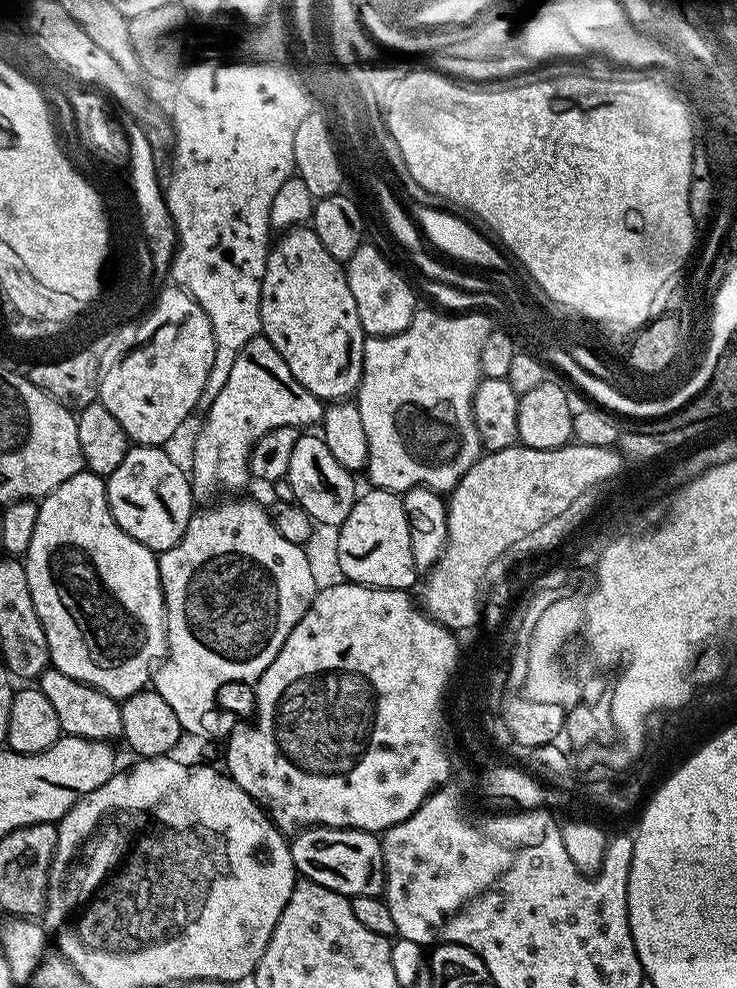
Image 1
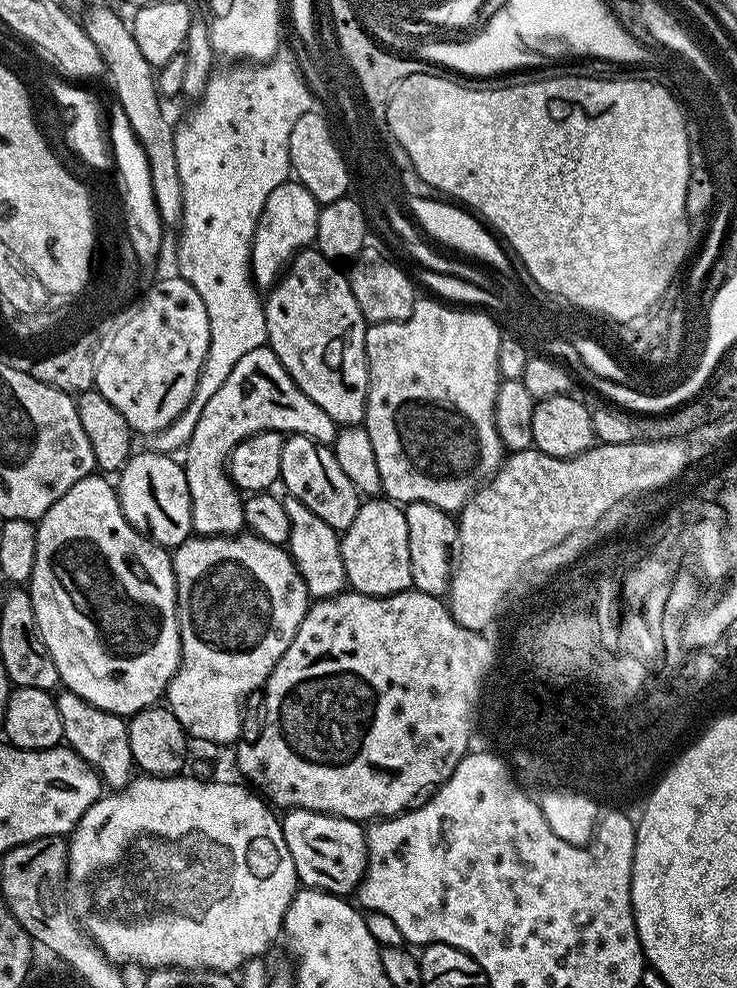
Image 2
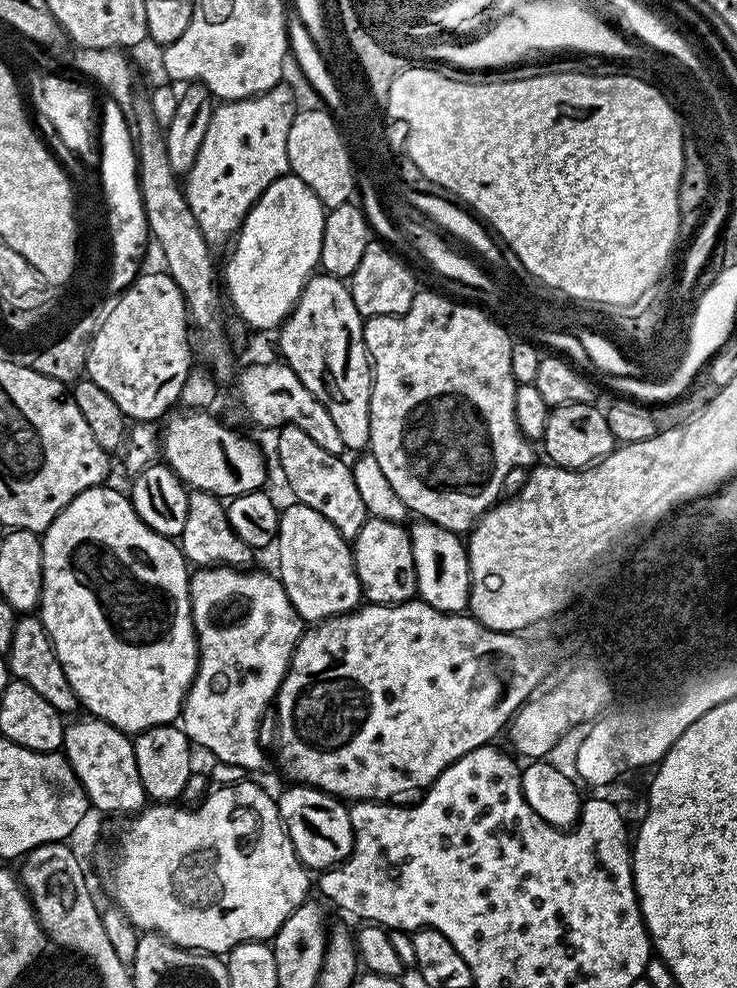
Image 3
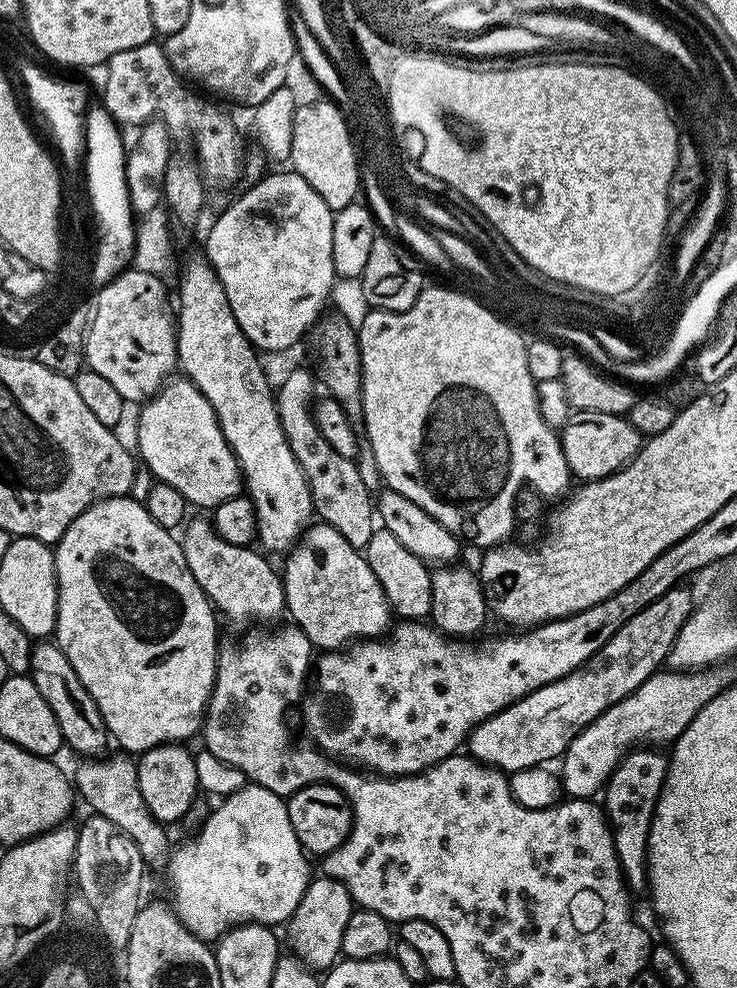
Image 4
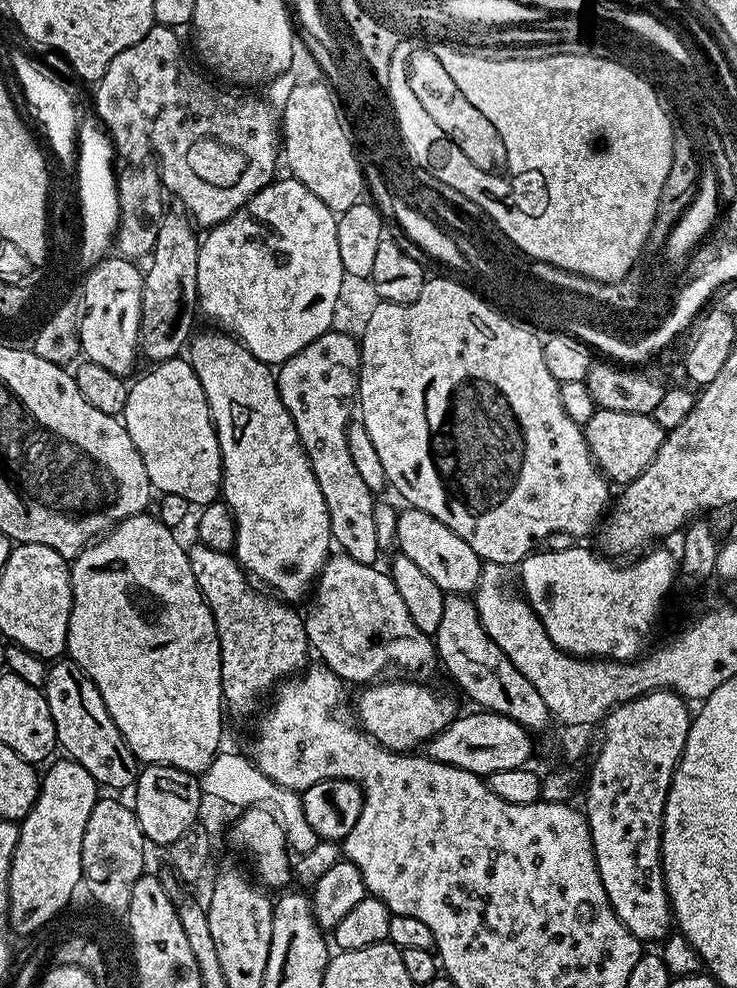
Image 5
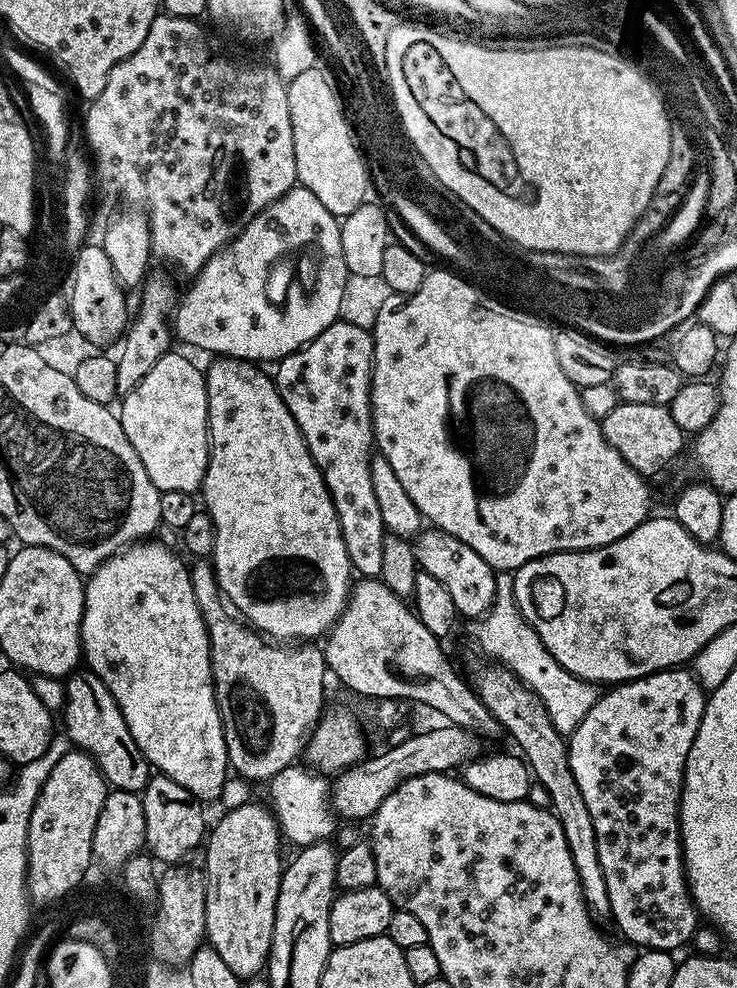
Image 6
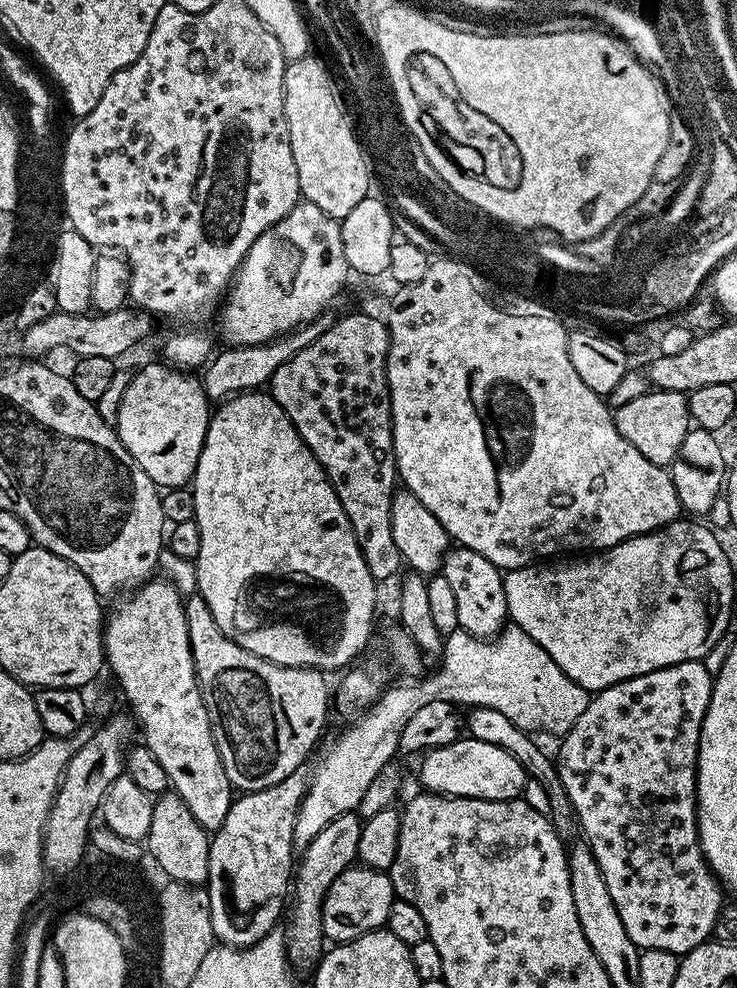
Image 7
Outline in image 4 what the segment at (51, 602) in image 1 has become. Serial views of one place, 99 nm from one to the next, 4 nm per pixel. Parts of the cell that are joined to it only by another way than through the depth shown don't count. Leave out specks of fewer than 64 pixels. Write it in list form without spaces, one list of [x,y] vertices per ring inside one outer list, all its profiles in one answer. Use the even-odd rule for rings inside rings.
[[[131,495],[92,504],[70,524],[54,545],[58,582],[58,618],[54,643],[70,658],[82,686],[94,698],[108,735],[128,754],[159,744],[188,742],[201,731],[216,681],[216,620],[212,601],[194,582],[181,541],[150,518],[147,507]]]

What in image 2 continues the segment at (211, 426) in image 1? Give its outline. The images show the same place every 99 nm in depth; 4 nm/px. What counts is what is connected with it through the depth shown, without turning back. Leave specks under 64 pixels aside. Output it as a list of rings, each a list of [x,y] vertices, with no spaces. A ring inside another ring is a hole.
[[[265,346],[258,350],[250,350],[238,361],[238,366],[230,370],[226,382],[206,402],[202,410],[202,419],[198,426],[194,426],[194,434],[186,446],[182,456],[186,486],[190,486],[190,502],[192,503],[192,531],[198,536],[235,536],[245,531],[244,500],[232,477],[228,475],[228,458],[232,451],[259,432],[279,432],[293,436],[305,436],[317,440],[319,444],[331,445],[336,440],[338,425],[322,410],[322,406],[315,404],[290,378],[290,374],[282,366],[282,362],[275,356],[271,348]]]

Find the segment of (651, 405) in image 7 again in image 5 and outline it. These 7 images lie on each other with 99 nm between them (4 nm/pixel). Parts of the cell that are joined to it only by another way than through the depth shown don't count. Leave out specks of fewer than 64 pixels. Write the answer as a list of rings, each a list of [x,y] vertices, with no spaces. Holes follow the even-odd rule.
[[[596,408],[593,416],[582,427],[593,462],[617,486],[634,482],[634,478],[638,478],[638,474],[642,474],[642,470],[654,462],[666,435],[653,415],[626,414],[626,410]]]

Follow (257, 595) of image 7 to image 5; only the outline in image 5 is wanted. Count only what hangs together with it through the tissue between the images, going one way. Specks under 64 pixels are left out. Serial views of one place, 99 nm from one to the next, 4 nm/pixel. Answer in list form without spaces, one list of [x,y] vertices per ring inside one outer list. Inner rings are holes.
[[[224,330],[215,331],[197,331],[187,345],[186,359],[192,365],[194,374],[198,374],[198,382],[202,382],[212,422],[216,426],[224,467],[222,499],[236,520],[234,555],[249,577],[255,578],[261,585],[269,584],[264,586],[279,599],[297,602],[304,595],[304,599],[309,595],[310,585],[324,569],[334,548],[326,498],[322,498],[318,478],[314,478],[314,470],[310,470],[310,462],[300,445],[298,430],[278,394],[273,369],[254,358],[254,354],[250,354],[250,350],[235,336]]]

